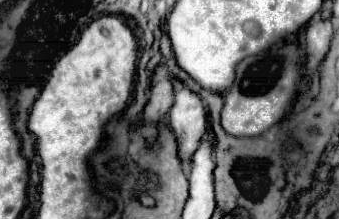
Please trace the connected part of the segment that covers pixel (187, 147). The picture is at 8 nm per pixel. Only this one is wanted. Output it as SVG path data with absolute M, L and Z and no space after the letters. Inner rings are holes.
M181 87L175 93L175 103L171 109L173 111L169 111L169 125L177 139L177 151L181 161L189 163L201 139L207 135L207 111L199 95L189 91L187 87Z

